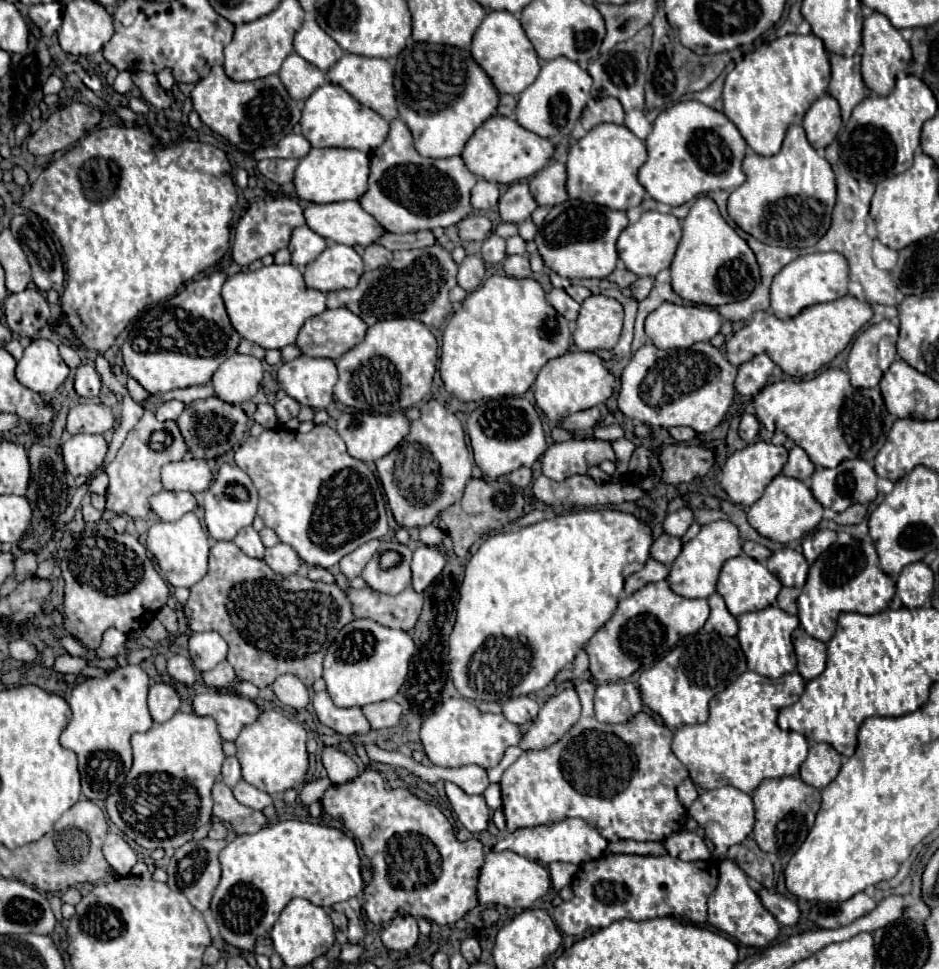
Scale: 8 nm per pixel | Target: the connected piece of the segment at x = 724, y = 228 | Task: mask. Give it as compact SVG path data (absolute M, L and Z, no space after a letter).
M699 197L683 219L683 237L671 263L673 291L691 303L719 307L743 301L759 283L759 265L749 245L721 217L717 205L709 197Z

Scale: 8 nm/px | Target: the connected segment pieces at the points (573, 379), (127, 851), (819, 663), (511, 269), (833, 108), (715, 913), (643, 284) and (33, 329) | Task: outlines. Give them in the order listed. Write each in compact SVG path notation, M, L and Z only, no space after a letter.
M569 351L559 359L551 359L535 381L535 403L551 421L563 421L567 415L591 409L599 403L605 403L613 393L615 377L603 367L603 361L595 353Z
M109 833L103 845L103 855L109 863L109 867L119 873L119 875L127 875L131 871L131 867L137 863L137 855L135 851L127 845L127 841L115 833Z
M801 627L793 631L793 647L797 655L797 671L805 681L819 677L825 669L827 647L819 639L807 635Z
M509 255L505 259L505 265L503 265L505 273L509 277L515 277L515 279L523 279L523 277L531 277L531 267L529 267L529 259L525 255Z
M823 95L821 99L817 99L803 117L803 129L807 133L807 139L819 153L827 145L831 145L841 125L843 123L839 103L831 95Z
M731 859L719 863L719 885L709 899L709 923L743 945L765 948L773 943L780 934L775 917L763 907L761 897L749 887L745 871Z
M641 277L641 279L637 279L637 281L631 285L631 293L633 293L633 297L635 297L637 301L643 301L643 299L649 295L651 287L653 287L653 279L651 279L651 277Z
M27 287L21 293L11 293L5 299L5 317L13 333L33 339L49 323L47 299L35 287Z

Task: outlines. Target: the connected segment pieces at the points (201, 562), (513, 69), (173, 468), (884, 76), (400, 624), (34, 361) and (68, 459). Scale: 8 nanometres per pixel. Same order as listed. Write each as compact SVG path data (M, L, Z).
M193 511L173 523L163 523L163 521L155 523L147 533L147 549L153 553L165 579L173 587L191 587L199 579L203 579L203 575L207 573L209 535L207 535L207 531L203 531L201 521L197 519L197 515Z
M489 11L479 29L473 35L471 43L471 55L479 63L479 67L489 75L493 87L499 93L509 93L517 97L523 93L539 75L539 57L535 55L535 49L531 47L531 41L527 39L519 19L509 11Z
M183 459L177 463L167 463L161 471L161 481L167 491L205 491L213 475L205 459Z
M873 13L871 17L867 17L863 23L863 59L861 59L861 73L865 85L881 97L889 95L891 89L895 87L897 71L905 69L909 61L911 61L911 47L901 37L901 33L891 25L891 21L881 13Z
M349 587L347 599L351 599L355 617L367 617L379 625L401 631L411 631L415 627L423 607L423 595L415 593L413 587L407 587L397 595L385 595L371 587Z
M35 339L17 363L15 377L35 393L53 393L67 379L69 367L59 357L57 345L49 339Z
M73 435L63 443L63 461L73 477L91 477L105 461L107 443L103 435Z

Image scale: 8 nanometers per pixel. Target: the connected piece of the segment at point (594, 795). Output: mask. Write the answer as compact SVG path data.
M591 681L575 683L583 709L579 721L567 731L567 735L563 735L563 739L539 751L523 751L521 757L503 773L501 797L507 831L513 833L521 827L549 825L567 817L579 817L595 827L607 841L663 841L671 833L683 829L687 821L687 811L677 799L677 783L687 779L687 769L671 751L673 733L667 727L657 725L647 713L635 715L627 725L599 723L593 711L593 687L595 685Z

